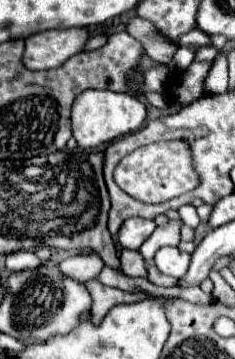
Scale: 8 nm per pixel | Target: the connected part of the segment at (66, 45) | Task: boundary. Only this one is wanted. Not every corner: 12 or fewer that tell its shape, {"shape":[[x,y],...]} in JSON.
{"shape":[[85,28],[37,32],[25,40],[29,70],[59,68],[83,50]]}

